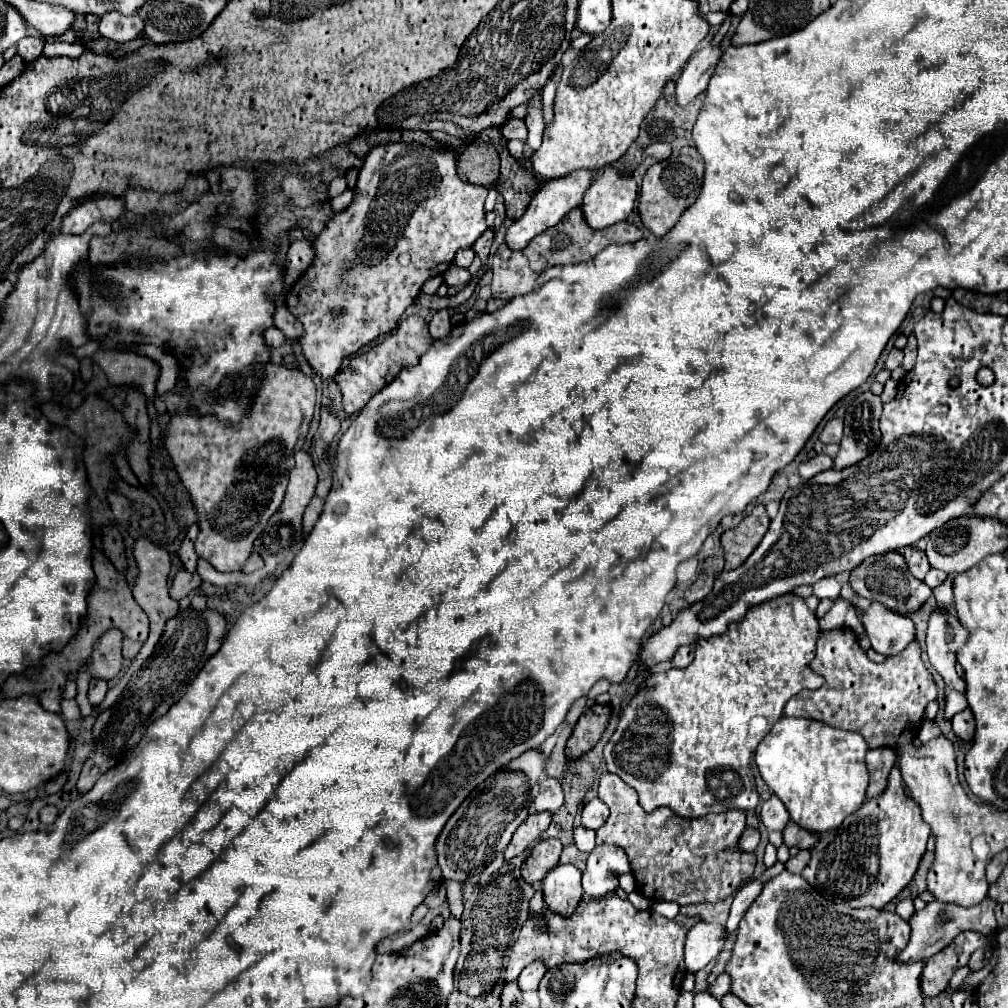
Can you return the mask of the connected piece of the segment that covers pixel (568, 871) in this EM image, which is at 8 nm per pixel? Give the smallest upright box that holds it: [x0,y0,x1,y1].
[540,864,584,916]

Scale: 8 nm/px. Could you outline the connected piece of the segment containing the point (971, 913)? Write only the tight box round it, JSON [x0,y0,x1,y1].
[898,896,996,962]

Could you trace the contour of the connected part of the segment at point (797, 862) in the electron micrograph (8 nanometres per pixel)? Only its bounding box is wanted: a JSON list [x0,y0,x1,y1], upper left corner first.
[786,850,810,874]

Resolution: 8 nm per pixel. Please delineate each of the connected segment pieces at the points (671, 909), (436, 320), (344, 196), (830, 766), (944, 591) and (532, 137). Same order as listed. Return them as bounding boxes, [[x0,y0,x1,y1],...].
[[652,900,680,918],[430,310,452,340],[330,188,352,212],[754,718,866,836],[934,574,954,606],[526,92,544,150]]

